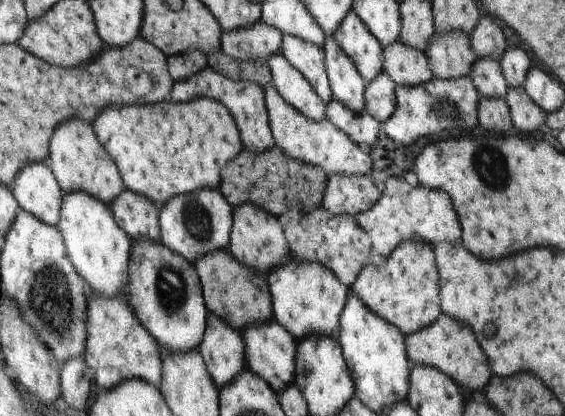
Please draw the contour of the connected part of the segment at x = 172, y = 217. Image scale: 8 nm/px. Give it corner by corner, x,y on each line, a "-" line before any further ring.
219,188
191,191
170,199
161,207
161,238
167,247
193,263
202,255
215,250
225,250
230,245
230,231
233,229
233,207

